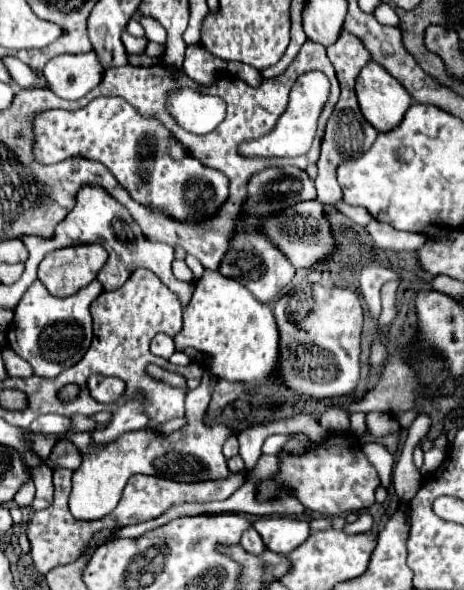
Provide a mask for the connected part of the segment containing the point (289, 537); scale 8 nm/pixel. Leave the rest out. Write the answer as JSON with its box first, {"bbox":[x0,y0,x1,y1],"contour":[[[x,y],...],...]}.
{"bbox":[253,516,311,554],"contour":[[[291,516],[259,518],[253,526],[261,534],[261,538],[265,540],[265,546],[269,550],[281,552],[281,554],[293,552],[311,534],[307,520],[297,520],[297,518],[291,518]]]}

